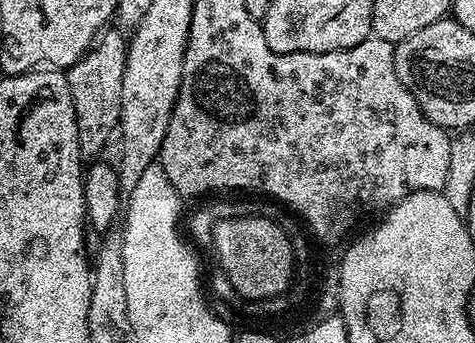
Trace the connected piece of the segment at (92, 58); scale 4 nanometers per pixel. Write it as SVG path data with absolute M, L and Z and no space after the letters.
M107 29L96 38L92 48L72 67L66 68L73 113L77 117L77 145L84 160L95 161L107 142L120 130L122 79L125 77L128 40L119 31Z

